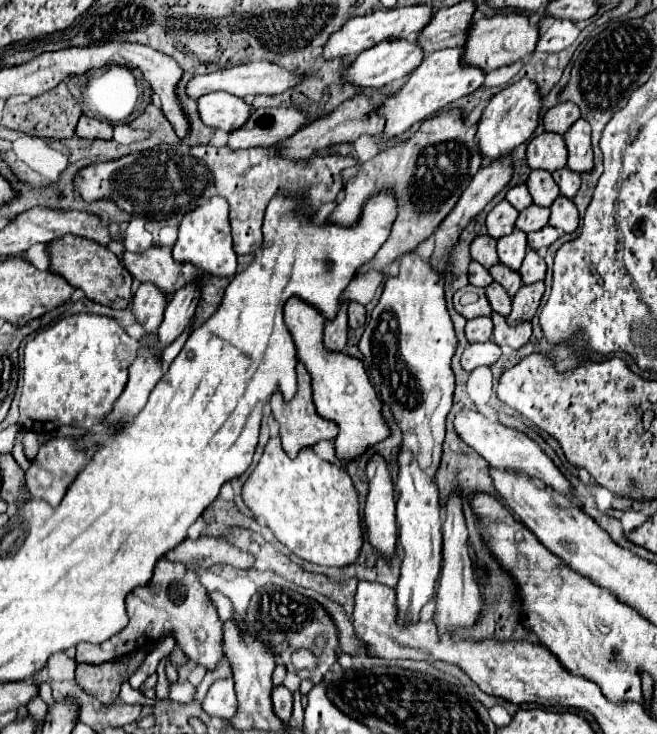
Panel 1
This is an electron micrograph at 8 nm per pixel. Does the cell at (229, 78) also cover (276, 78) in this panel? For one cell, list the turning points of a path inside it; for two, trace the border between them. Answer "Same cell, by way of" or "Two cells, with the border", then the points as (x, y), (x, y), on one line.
Same cell, by way of (265, 82)

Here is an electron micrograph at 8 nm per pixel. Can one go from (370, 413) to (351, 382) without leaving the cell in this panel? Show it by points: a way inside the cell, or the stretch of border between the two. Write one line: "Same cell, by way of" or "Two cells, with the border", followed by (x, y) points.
Same cell, by way of (361, 395)

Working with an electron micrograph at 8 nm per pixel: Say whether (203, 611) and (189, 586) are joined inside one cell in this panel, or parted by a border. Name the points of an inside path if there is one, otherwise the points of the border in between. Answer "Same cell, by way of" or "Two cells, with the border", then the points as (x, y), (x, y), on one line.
Same cell, by way of (192, 599)

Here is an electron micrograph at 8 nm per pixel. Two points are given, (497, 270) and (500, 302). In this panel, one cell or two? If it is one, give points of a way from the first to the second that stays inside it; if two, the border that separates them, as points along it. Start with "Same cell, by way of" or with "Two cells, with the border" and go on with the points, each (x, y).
Two cells, with the border (493, 282), (502, 285), (502, 287), (504, 287), (504, 289), (508, 292), (508, 295), (512, 298)

